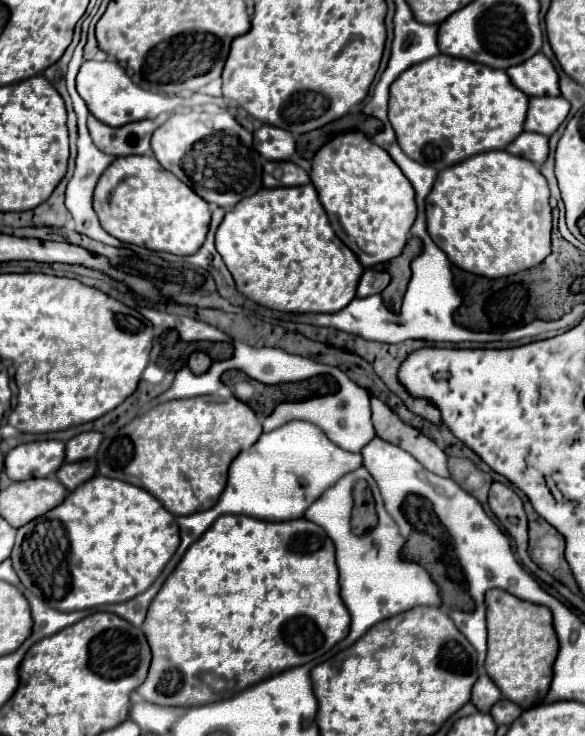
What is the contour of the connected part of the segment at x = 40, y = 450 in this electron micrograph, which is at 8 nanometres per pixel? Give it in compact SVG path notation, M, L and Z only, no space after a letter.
M59 440L31 442L13 448L5 456L5 472L11 480L53 476L65 458L65 444Z

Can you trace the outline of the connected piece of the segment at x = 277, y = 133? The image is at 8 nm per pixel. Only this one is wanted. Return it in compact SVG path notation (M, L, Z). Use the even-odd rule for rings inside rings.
M261 126L253 132L255 148L267 160L289 160L295 154L293 134L277 126Z

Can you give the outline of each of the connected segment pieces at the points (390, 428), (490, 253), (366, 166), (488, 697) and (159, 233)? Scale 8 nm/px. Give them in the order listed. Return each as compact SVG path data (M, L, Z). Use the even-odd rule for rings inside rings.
M371 398L371 410L373 410L373 426L377 430L377 436L397 444L405 452L417 458L421 466L425 466L429 472L437 476L449 476L447 468L447 454L425 434L421 434L417 428L405 424L399 420L395 412L391 412L379 398Z
M493 150L493 152L483 152L477 156L471 156L459 164L453 164L445 170L439 172L431 194L425 200L425 214L427 214L427 232L433 238L433 242L437 242L437 246L441 250L445 250L447 258L459 266L461 270L479 274L479 276L489 276L489 278L501 278L501 276L511 276L517 274L521 270L529 270L537 264L541 264L549 254L551 254L551 206L549 206L549 188L547 188L547 180L545 176L539 172L537 166L533 166L533 162L529 162L527 158L517 158L505 150Z
M345 132L329 140L313 158L311 182L335 226L335 234L369 268L397 258L407 244L417 206L411 182L389 154L361 132Z
M481 674L471 690L471 702L481 710L487 712L497 700L501 698L499 688L493 684L493 680L487 674Z
M123 156L115 158L105 174L99 178L93 192L93 210L101 222L101 228L121 242L143 246L157 252L169 252L177 256L195 254L205 242L207 228L211 222L209 204L199 198L187 184L183 184L177 176L167 172L153 156Z

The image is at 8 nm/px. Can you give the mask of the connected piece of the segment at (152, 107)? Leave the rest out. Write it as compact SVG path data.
M113 60L83 62L83 66L77 74L77 90L79 90L79 96L85 100L89 112L97 120L105 122L107 126L125 126L129 122L157 118L163 112L175 112L179 106L185 106L185 100L181 100L181 98L167 98L167 96L139 88L125 74L125 70Z

